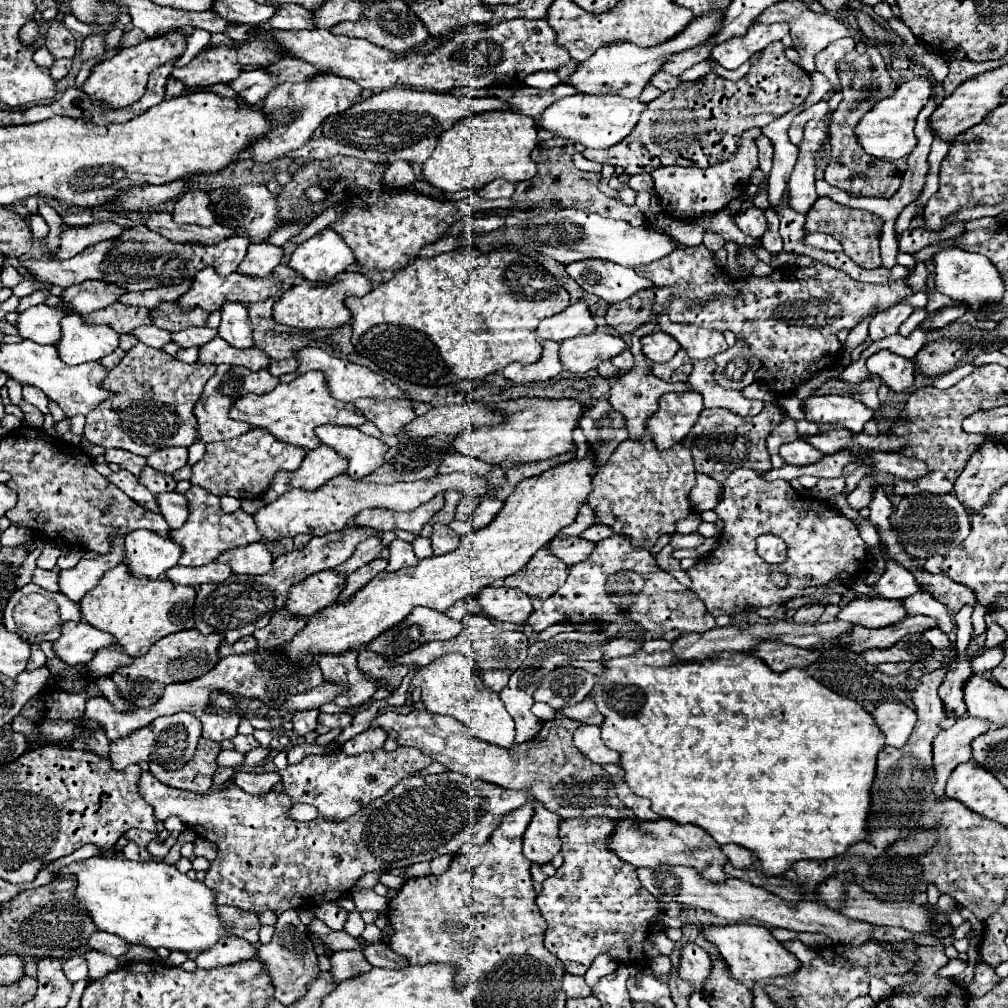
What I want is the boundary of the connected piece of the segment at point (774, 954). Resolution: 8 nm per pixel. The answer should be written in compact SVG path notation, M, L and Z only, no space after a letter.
M741 922L727 926L701 926L699 930L703 932L705 940L719 950L721 958L731 968L733 978L743 984L753 984L757 980L767 980L775 976L787 976L799 970L799 960L771 936L769 928L761 924Z

